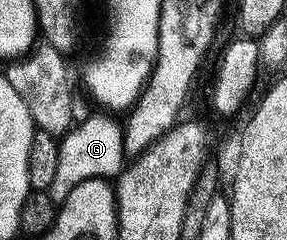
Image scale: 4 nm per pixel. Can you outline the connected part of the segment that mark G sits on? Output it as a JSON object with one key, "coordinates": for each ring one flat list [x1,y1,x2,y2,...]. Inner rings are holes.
{"coordinates":[[101,114,90,120,82,119,68,136,61,140,59,154,59,171,55,178,55,186,51,186,49,195,57,205,62,205,69,199,71,190,88,180,112,181,120,177,127,167,125,155,125,128,117,125,112,115]]}

